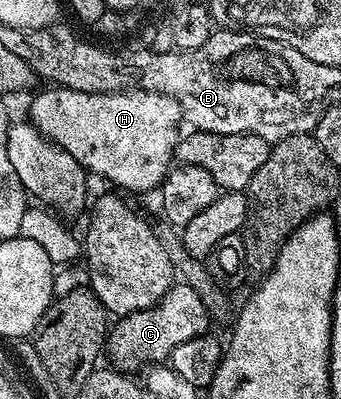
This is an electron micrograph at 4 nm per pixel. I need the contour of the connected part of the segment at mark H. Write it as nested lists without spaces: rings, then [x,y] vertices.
[[[61,87],[46,88],[43,93],[33,94],[28,120],[49,141],[79,161],[87,174],[95,173],[132,193],[157,190],[166,180],[175,160],[174,148],[180,140],[178,124],[181,126],[184,121],[176,99],[147,89],[85,93]]]

